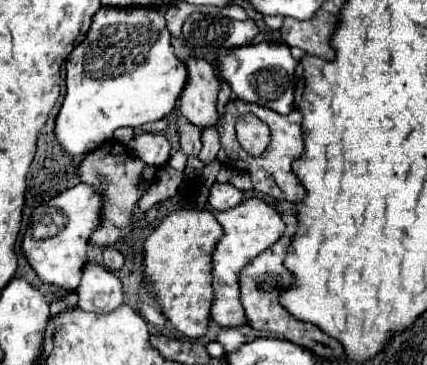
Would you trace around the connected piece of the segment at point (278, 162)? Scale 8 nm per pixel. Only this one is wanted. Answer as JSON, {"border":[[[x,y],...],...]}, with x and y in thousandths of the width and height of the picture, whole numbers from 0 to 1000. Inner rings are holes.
{"border":[[[560,268],[555,274],[536,274],[527,285],[527,312],[522,312],[518,340],[513,340],[513,389],[518,389],[518,411],[508,422],[508,438],[518,449],[527,449],[532,460],[560,460],[560,466],[583,471],[588,499],[593,499],[593,515],[602,526],[616,526],[616,532],[625,532],[625,537],[635,537],[644,548],[681,548],[681,553],[705,553],[710,548],[714,515],[705,510],[705,499],[696,493],[696,482],[681,466],[681,444],[691,433],[700,433],[705,416],[710,416],[705,307],[686,301],[672,318],[658,318],[658,312],[630,301],[630,296],[616,296],[616,290],[602,290],[602,285],[560,274]],[[574,307],[597,312],[635,356],[635,389],[630,389],[625,411],[611,427],[602,427],[602,433],[597,427],[583,427],[578,416],[564,416],[564,400],[560,400],[560,389],[550,378],[550,334],[555,334],[560,312],[574,312]]]}

